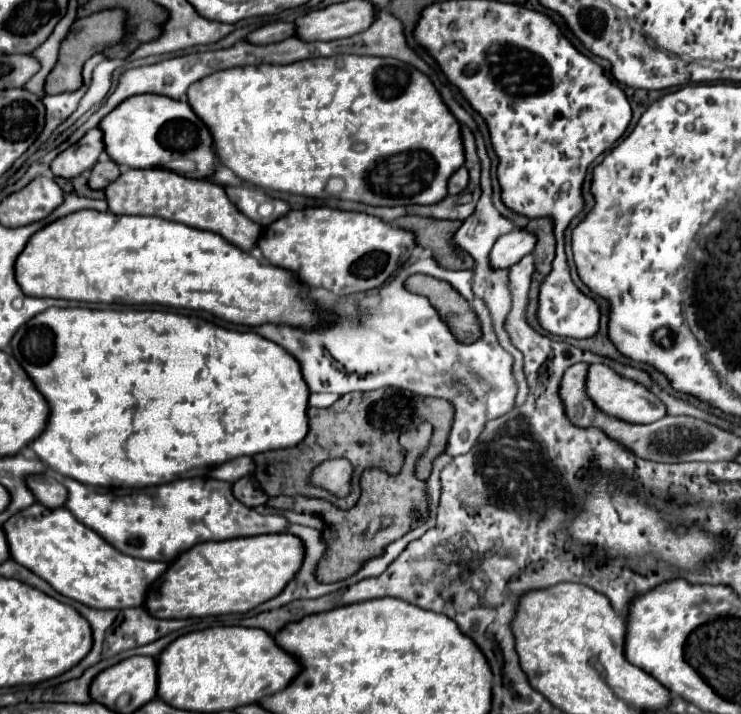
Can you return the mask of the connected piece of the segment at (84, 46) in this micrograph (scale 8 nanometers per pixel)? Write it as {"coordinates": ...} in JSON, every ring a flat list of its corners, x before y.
{"coordinates":[[106,9,100,13,92,13,88,17,76,19,70,27,70,33,66,35,66,39,60,45,60,55,58,55,58,63,54,65,54,69,50,71,50,75,46,77,44,83,44,93,46,95,54,95,54,93,64,93,64,91,72,91,78,89,82,85,82,65,86,59,90,59,94,53,100,53,104,47,114,45,122,39,124,33,124,13,120,9]]}

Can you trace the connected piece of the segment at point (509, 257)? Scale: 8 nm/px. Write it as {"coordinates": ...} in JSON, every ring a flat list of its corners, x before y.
{"coordinates":[[514,229,506,235,502,235,492,251,490,251,490,267,492,269,508,269,516,261,520,261,524,255,532,253,536,245,536,237,530,233,524,233,520,229]]}

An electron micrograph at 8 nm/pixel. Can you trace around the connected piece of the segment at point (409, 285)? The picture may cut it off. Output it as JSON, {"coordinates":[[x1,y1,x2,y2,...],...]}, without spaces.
{"coordinates":[[410,275,404,281,404,287,410,293,424,295,434,309,438,309,440,317,450,325,450,331,460,343,472,343,480,337,480,327,474,311,468,301,454,291,446,281,434,279,430,275]]}

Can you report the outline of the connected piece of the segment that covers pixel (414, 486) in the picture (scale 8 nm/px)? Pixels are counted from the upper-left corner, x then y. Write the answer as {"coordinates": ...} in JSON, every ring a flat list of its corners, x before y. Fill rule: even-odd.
{"coordinates":[[424,421,420,423,420,437,406,439,406,463,398,475,382,473,378,469,366,469,360,477,362,495,352,509,342,511,324,501,322,513,316,513,318,517,324,519,322,539,326,541,326,553,316,567,316,579,320,583,336,583,340,579,354,575,364,561,380,555,388,543,396,541,398,537,402,537,410,529,416,529,422,521,428,519,428,509,426,509,428,499,424,493,426,485,424,481,414,477,414,463,420,457,420,453,426,449,430,435,432,435,432,425],[384,515,392,517,392,525,386,529,382,527,380,519]]}

